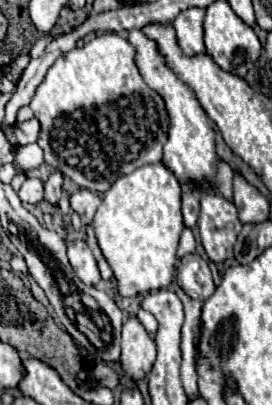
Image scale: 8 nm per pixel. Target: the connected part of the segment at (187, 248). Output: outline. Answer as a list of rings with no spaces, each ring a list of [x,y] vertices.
[[[184,228],[182,236],[180,236],[180,246],[178,246],[178,258],[182,258],[184,254],[192,254],[194,252],[194,236],[192,236],[192,230],[190,228]]]

